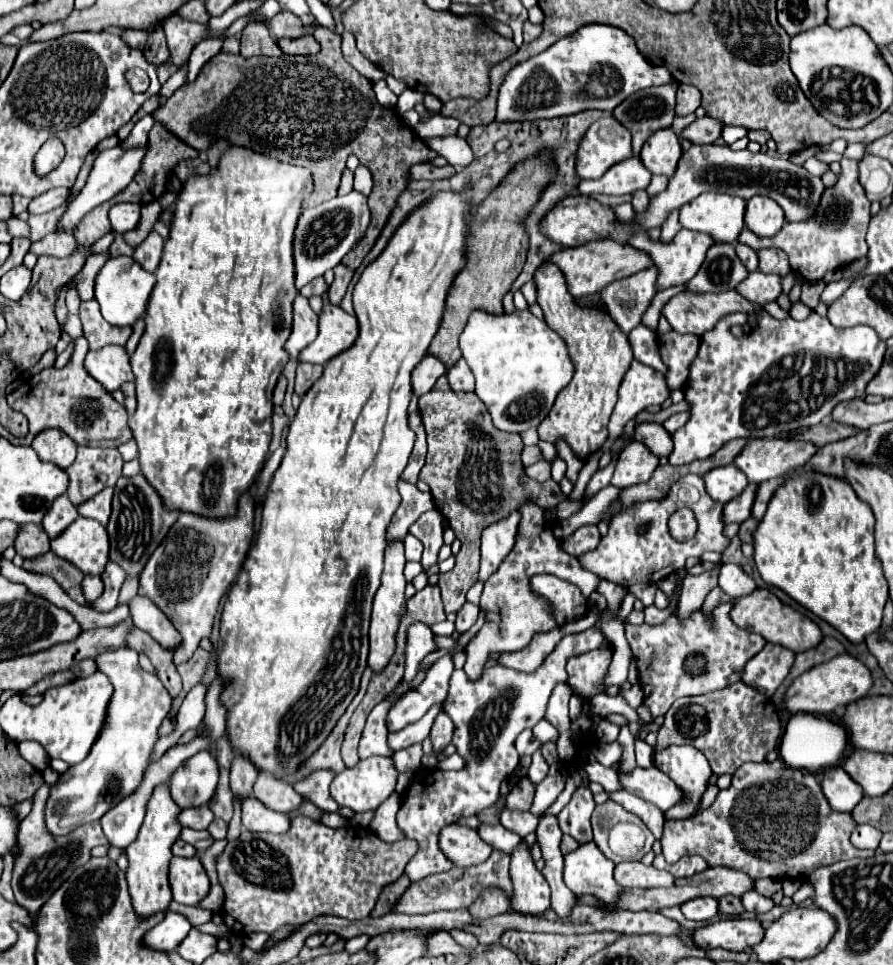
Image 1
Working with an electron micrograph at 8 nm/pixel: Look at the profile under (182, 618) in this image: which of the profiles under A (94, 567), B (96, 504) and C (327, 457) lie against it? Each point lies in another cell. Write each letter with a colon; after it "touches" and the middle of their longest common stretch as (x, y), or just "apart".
A: apart
B: apart
C: touches (242, 563)

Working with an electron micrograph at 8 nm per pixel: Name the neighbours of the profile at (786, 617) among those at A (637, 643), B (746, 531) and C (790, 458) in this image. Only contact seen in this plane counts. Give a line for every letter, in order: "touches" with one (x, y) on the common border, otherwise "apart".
A: touches (744, 628)
B: apart
C: apart

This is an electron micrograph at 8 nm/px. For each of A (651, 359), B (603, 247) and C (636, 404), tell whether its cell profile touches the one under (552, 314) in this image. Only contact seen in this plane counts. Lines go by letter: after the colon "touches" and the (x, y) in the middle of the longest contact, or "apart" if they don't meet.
A: touches (631, 347)
B: touches (564, 277)
C: touches (617, 399)

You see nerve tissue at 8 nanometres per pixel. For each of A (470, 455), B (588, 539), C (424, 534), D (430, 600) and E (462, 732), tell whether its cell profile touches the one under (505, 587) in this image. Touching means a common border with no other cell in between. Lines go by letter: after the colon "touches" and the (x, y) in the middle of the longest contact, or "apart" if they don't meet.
A: touches (531, 501)
B: touches (566, 551)
C: apart
D: apart
E: touches (469, 678)

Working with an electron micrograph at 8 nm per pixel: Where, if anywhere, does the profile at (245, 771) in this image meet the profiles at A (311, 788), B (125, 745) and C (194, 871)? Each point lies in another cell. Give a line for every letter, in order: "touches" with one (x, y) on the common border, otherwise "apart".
A: apart
B: apart
C: apart

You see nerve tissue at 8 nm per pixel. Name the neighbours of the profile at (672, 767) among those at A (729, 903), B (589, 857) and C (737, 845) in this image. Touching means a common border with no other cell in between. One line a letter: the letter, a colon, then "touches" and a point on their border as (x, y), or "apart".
A: apart
B: apart
C: touches (680, 819)

